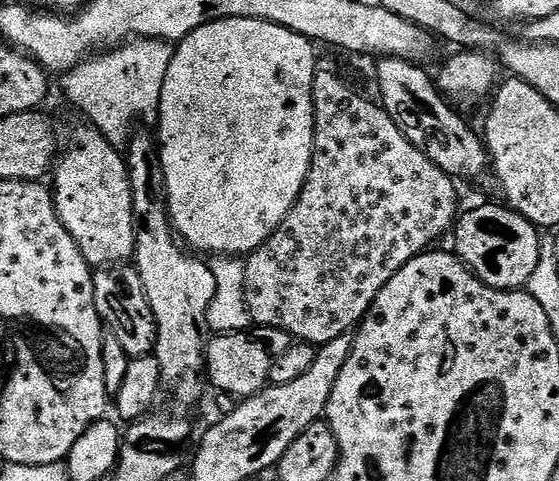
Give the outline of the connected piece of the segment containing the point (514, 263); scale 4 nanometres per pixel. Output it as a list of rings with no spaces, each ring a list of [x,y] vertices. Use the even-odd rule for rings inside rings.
[[[503,203],[484,204],[481,208],[461,211],[454,225],[455,255],[482,281],[494,290],[514,292],[523,289],[534,274],[541,256],[541,233],[525,216],[513,212]]]

